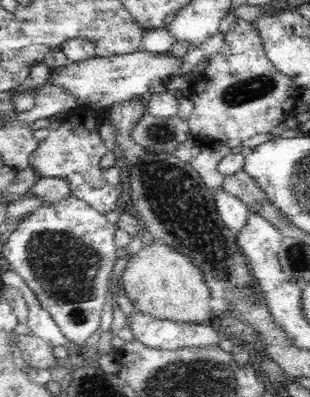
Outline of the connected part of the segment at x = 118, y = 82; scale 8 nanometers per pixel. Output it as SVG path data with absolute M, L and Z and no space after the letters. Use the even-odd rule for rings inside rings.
M143 50L104 59L95 57L51 69L53 74L44 87L63 86L77 98L77 107L92 105L95 108L105 110L106 106L117 101L146 97L154 88L167 82L170 77L179 74L183 64L185 64L183 56L171 56L167 53Z

